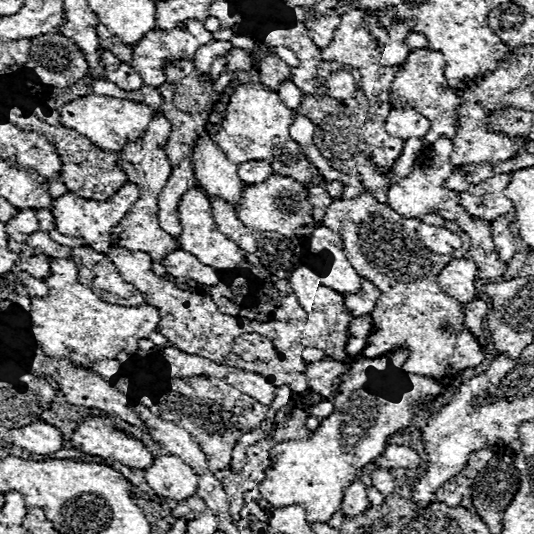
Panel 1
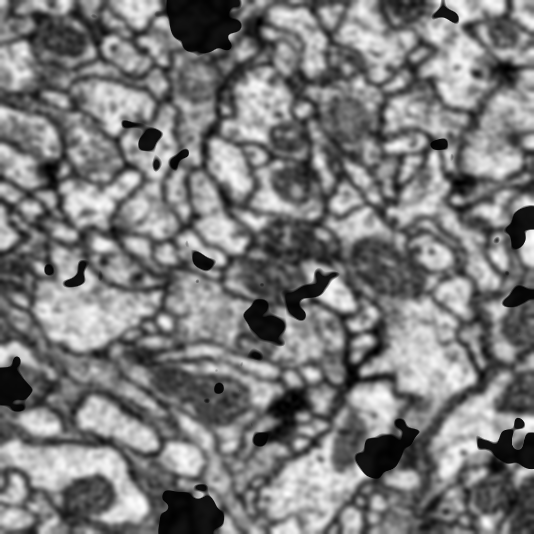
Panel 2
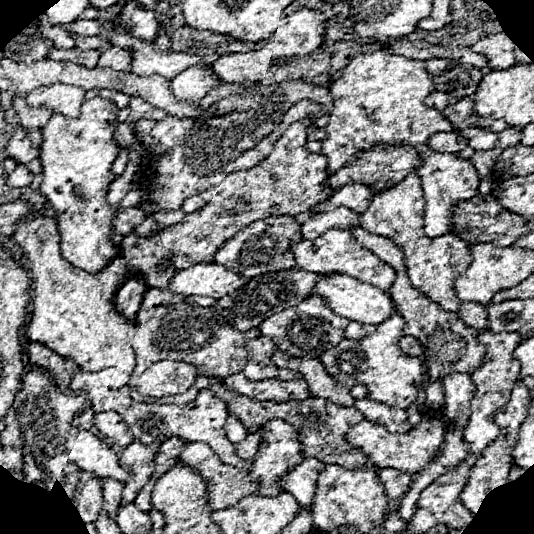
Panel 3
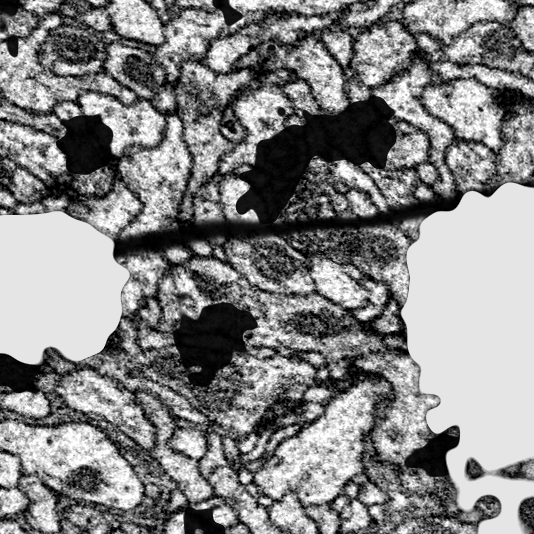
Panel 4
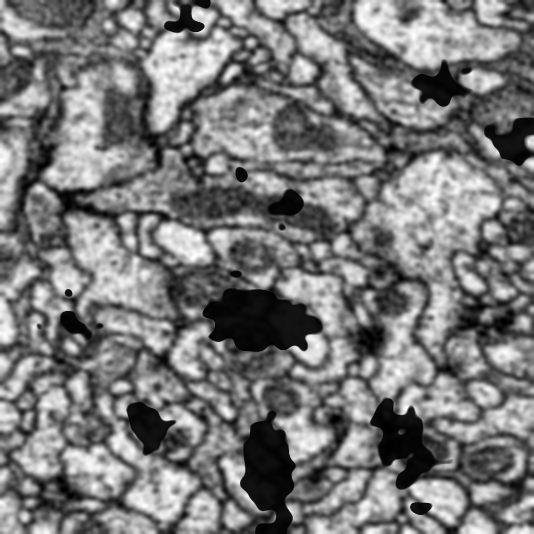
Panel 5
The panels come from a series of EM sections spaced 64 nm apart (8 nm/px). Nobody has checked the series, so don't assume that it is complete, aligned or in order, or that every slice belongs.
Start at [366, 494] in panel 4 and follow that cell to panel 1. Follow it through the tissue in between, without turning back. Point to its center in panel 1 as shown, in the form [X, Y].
[381, 479]

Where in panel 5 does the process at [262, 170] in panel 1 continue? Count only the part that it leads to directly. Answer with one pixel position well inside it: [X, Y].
[323, 292]

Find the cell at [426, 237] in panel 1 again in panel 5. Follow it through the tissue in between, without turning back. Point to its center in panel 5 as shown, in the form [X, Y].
[156, 335]

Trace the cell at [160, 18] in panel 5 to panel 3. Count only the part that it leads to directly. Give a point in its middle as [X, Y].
[29, 118]

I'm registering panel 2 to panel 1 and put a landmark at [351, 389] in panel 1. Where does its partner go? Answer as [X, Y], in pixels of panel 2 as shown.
[346, 406]

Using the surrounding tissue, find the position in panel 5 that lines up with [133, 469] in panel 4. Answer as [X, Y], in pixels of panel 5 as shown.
[362, 33]

